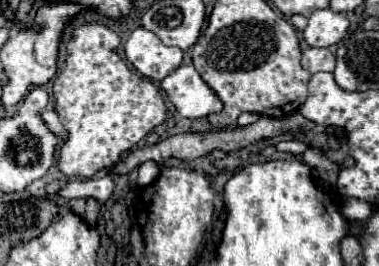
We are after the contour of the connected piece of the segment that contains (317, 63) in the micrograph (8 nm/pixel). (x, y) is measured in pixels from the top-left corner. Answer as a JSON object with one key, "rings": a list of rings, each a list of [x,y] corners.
{"rings":[[[307,48],[303,52],[301,64],[311,74],[315,74],[315,72],[333,72],[335,70],[335,56],[329,48]]]}

